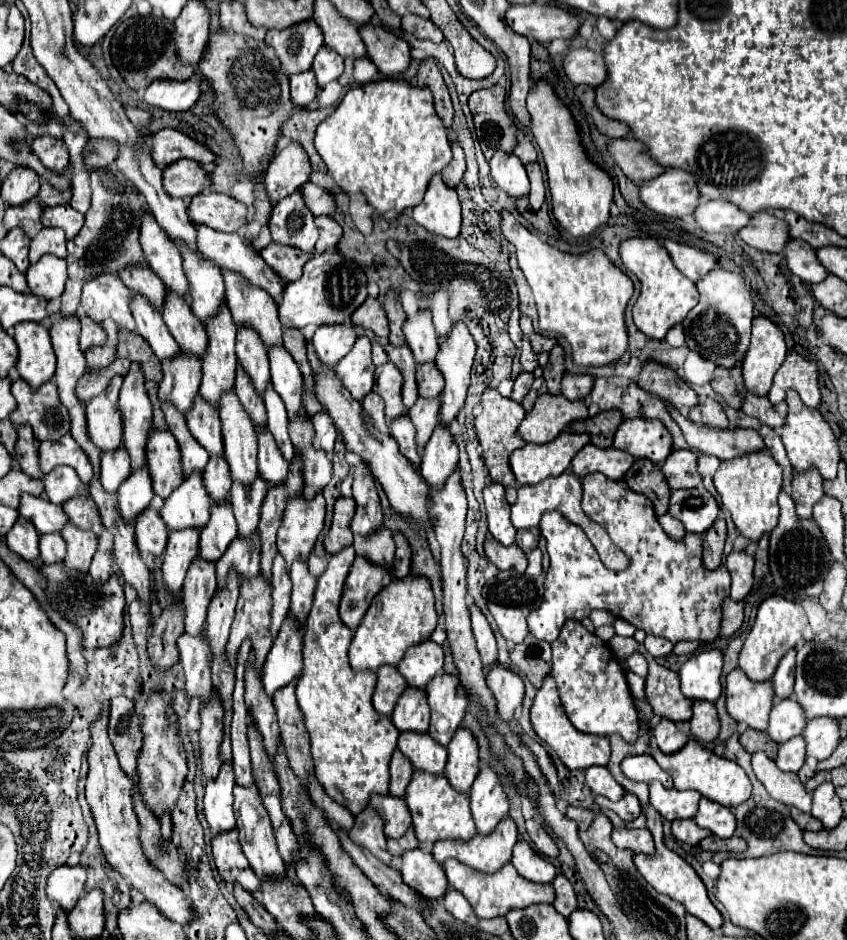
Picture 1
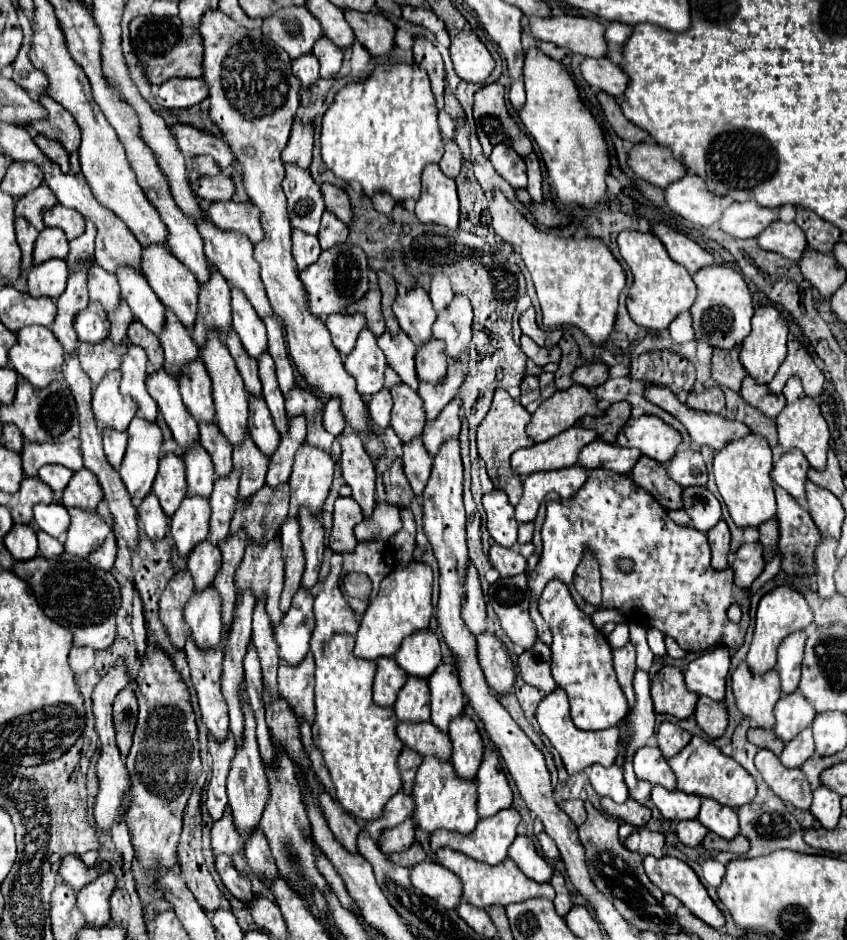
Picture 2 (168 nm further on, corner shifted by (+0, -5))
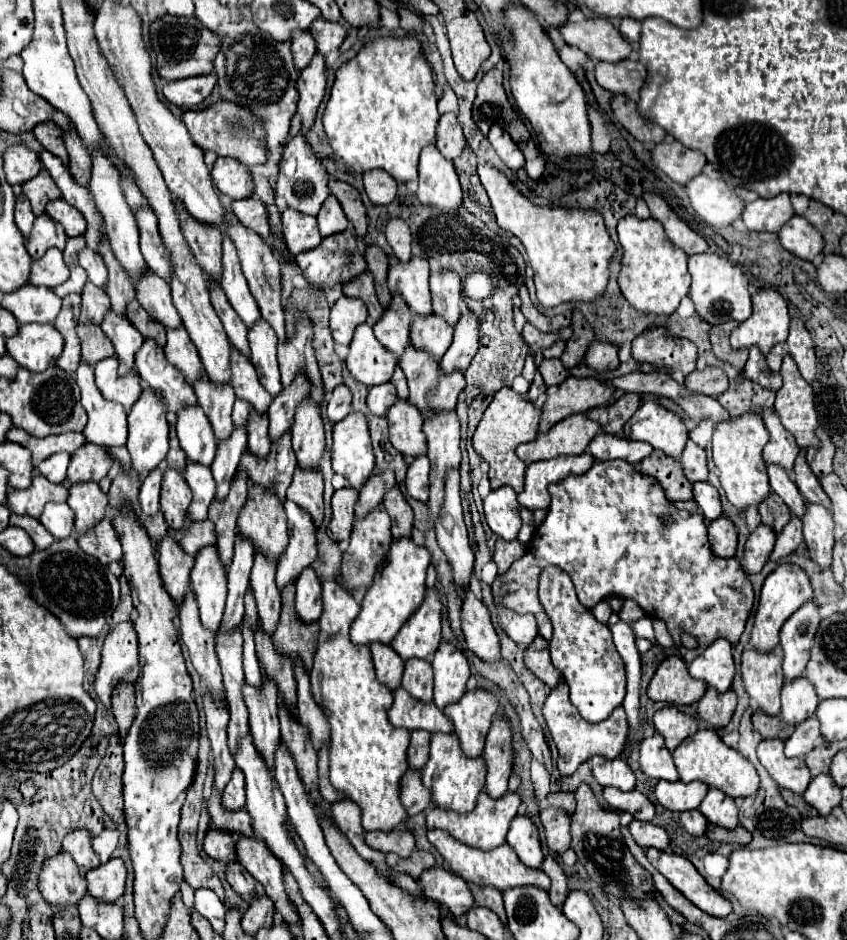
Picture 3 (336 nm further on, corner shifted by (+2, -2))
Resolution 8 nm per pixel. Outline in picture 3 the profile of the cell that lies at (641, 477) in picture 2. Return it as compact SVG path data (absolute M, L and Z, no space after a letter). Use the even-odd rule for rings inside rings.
M652 451L652 455L638 465L638 471L658 479L670 501L688 501L694 497L692 483L682 473L680 461L668 457L666 453Z

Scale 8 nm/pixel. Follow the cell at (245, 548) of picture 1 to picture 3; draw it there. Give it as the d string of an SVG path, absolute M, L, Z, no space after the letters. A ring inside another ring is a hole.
M286 433L286 437L280 437L278 441L272 443L270 457L266 457L266 461L256 461L254 453L246 449L238 469L248 471L250 481L274 487L276 495L284 501L286 489L292 481L292 473L296 469L296 457L290 445L290 433Z

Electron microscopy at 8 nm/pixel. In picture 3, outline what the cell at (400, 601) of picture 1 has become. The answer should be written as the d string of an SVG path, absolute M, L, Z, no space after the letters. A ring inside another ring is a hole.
M410 537L392 539L390 555L386 557L386 563L376 573L370 589L366 591L362 609L350 627L350 639L356 645L370 645L374 641L390 643L396 637L400 627L420 607L424 599L422 587L426 591L424 579L426 579L428 565L430 565L430 553L426 547L416 545Z

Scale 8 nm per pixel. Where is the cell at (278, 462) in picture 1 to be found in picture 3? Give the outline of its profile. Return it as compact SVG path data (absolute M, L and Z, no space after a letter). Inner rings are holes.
M234 353L234 385L232 387L236 391L236 397L250 401L260 413L268 411L268 405L272 401L270 393L262 389L252 361L246 361L246 357L238 357L238 353Z

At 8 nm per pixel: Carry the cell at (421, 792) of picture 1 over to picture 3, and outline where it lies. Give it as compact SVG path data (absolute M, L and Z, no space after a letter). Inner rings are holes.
M434 733L430 743L430 759L422 771L424 785L432 791L432 803L458 813L468 813L476 805L478 793L484 789L486 761L482 757L472 759L462 755L462 747L454 733Z

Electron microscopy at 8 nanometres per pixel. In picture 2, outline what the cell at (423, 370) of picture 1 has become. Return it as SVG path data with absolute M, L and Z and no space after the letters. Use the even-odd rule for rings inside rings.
M430 340L416 352L416 372L418 380L436 384L444 380L448 370L448 358L444 354L444 344L440 340Z

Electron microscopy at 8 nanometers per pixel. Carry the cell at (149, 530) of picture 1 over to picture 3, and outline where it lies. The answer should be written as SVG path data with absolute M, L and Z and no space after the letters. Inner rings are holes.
M152 469L150 475L144 479L140 489L140 503L146 515L154 515L160 509L160 485L162 485L162 469Z

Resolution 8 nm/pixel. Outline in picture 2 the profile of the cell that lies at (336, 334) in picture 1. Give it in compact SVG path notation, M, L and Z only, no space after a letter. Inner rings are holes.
M332 314L326 320L326 328L332 334L332 342L340 356L346 358L352 352L358 334L366 328L366 318L362 314Z

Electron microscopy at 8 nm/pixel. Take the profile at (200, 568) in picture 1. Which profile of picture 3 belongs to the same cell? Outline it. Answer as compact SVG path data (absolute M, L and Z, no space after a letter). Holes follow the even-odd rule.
M210 519L206 521L194 521L194 525L188 525L188 531L180 545L188 555L196 555L198 549L216 543L216 533L214 533L214 523Z

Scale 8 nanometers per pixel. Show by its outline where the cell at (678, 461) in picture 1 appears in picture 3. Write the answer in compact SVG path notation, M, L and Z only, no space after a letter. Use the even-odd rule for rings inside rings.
M688 441L682 457L682 467L686 477L690 477L692 483L696 481L706 481L708 479L708 465L706 465L706 451L698 447L694 441Z

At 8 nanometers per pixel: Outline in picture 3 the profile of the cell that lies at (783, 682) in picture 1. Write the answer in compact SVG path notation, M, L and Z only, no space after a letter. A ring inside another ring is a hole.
M808 601L794 615L786 619L780 629L780 645L784 649L784 677L786 681L798 679L804 675L806 661L810 659L810 645L814 633L820 625L820 607L814 601Z

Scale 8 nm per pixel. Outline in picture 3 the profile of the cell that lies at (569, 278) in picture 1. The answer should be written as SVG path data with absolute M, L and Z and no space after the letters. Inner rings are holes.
M478 163L478 175L488 191L498 225L516 235L526 247L542 307L556 307L566 301L592 303L606 291L608 261L616 245L606 231L604 217L596 209L534 205L492 163Z

